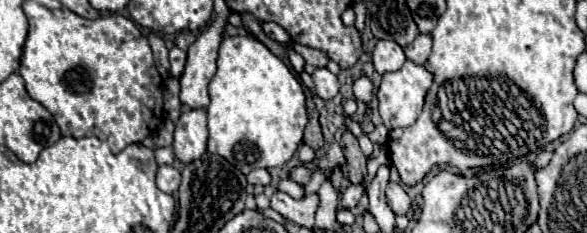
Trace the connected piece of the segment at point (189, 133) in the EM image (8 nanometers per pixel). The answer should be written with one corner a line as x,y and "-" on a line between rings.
185,109
175,123
173,151
181,163
199,159
207,149
207,113
205,109

